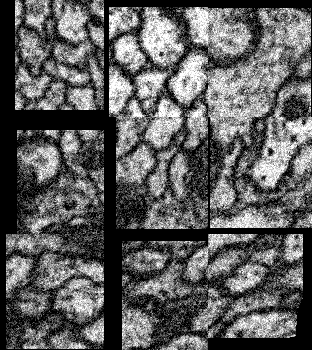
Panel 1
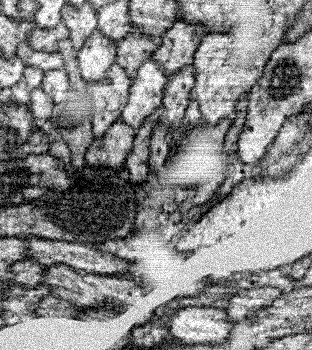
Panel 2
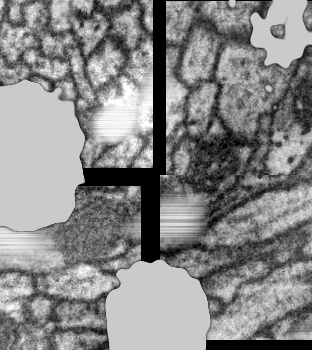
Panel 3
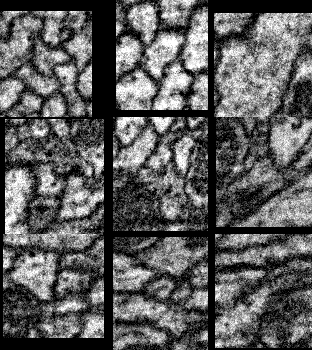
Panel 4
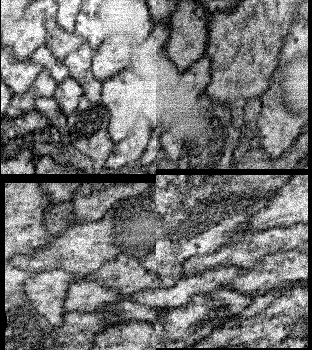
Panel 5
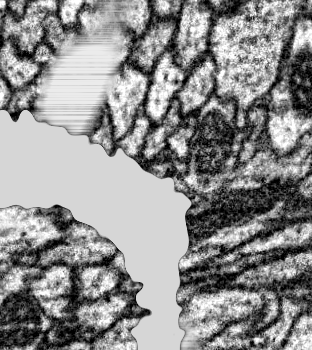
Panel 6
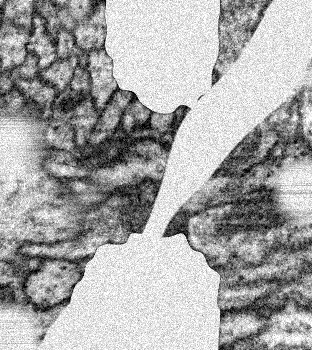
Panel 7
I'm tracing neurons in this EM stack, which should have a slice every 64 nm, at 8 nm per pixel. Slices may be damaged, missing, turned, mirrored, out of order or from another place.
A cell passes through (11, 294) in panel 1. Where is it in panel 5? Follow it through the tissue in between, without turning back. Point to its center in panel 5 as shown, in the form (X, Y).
(47, 292)

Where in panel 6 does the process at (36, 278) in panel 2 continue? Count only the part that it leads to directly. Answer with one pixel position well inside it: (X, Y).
(95, 282)

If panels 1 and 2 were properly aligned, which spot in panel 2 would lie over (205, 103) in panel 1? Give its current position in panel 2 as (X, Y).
(190, 78)

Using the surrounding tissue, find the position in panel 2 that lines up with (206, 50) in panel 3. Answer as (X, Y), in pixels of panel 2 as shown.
(188, 34)

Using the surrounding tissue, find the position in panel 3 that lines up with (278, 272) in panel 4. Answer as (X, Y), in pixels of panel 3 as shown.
(275, 264)

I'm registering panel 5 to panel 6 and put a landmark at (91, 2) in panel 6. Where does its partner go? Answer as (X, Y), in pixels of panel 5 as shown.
(92, 0)

